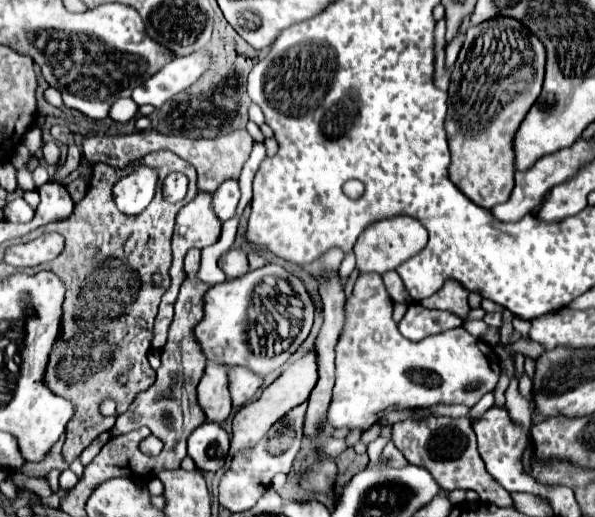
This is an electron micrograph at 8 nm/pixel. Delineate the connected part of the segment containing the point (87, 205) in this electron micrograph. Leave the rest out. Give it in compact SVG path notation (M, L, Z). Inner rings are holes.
M170 151L150 153L138 163L152 167L158 173L158 191L144 213L126 217L118 211L110 193L114 183L132 173L136 165L116 171L106 163L94 163L86 197L74 205L74 211L66 221L56 223L56 233L66 239L64 251L50 263L34 269L22 269L28 273L52 271L66 287L60 337L52 345L44 383L54 395L60 395L74 405L74 415L66 425L66 441L62 447L62 457L68 465L100 433L110 431L118 415L130 407L132 399L136 399L140 391L146 391L156 381L156 371L150 367L146 353L150 349L150 335L160 297L170 285L168 269L172 263L170 239L174 219L176 213L196 197L198 189L196 171L190 167L190 163L178 159L178 155ZM172 171L184 173L190 181L188 195L178 203L168 203L162 199L162 181ZM156 273L162 277L160 285L152 281L152 275ZM120 373L126 373L126 385L116 383ZM106 397L116 401L116 415L112 417L104 417L98 411Z

